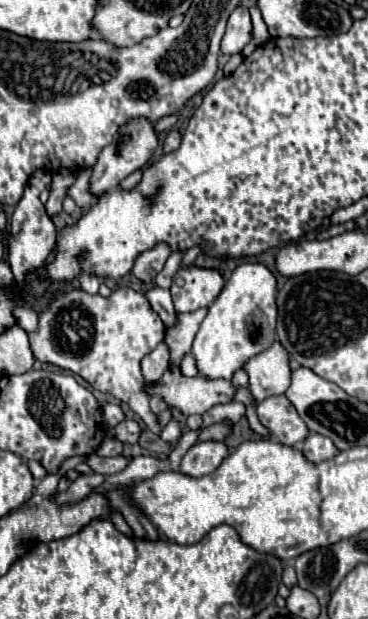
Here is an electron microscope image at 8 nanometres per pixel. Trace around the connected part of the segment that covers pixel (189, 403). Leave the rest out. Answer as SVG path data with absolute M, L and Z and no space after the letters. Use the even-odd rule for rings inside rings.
M169 369L161 381L145 387L149 395L161 395L165 403L179 409L183 415L205 413L215 405L231 403L235 385L227 379L207 379L203 375L191 379L179 369Z

